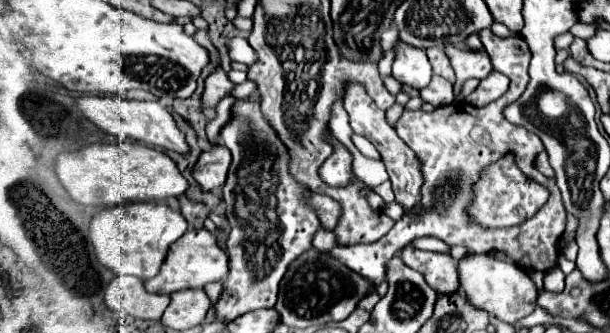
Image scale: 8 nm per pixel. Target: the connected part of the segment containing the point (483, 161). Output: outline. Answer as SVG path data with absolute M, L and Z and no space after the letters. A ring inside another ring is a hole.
M490 29L480 31L482 45L486 53L490 55L490 61L496 71L510 77L510 89L494 103L478 109L468 103L450 103L436 107L434 111L410 111L404 109L402 117L396 121L394 129L398 137L420 157L422 161L422 173L424 173L424 185L422 185L422 203L420 209L416 207L410 213L404 213L404 217L378 241L370 245L348 245L348 247L334 247L328 253L334 255L334 259L340 259L342 265L350 267L350 271L362 275L364 279L370 279L374 287L378 287L386 277L388 261L398 253L398 249L406 247L418 237L434 235L448 245L464 245L470 247L470 251L478 253L490 253L500 251L506 257L510 257L516 265L528 269L528 271L548 271L556 267L558 259L558 243L566 229L566 211L562 205L562 195L556 187L556 181L548 181L536 167L534 159L540 151L544 151L542 141L538 135L532 133L510 133L516 129L514 125L506 125L504 119L504 107L514 103L522 91L526 89L528 77L528 65L530 65L530 49L522 37L498 37ZM514 153L518 167L530 175L534 181L542 183L550 189L550 201L536 213L536 217L524 221L522 225L510 227L510 229L484 229L476 223L472 223L466 217L466 207L472 199L470 187L474 181L478 181L478 175L484 167L488 167L492 161L498 161L502 155Z

